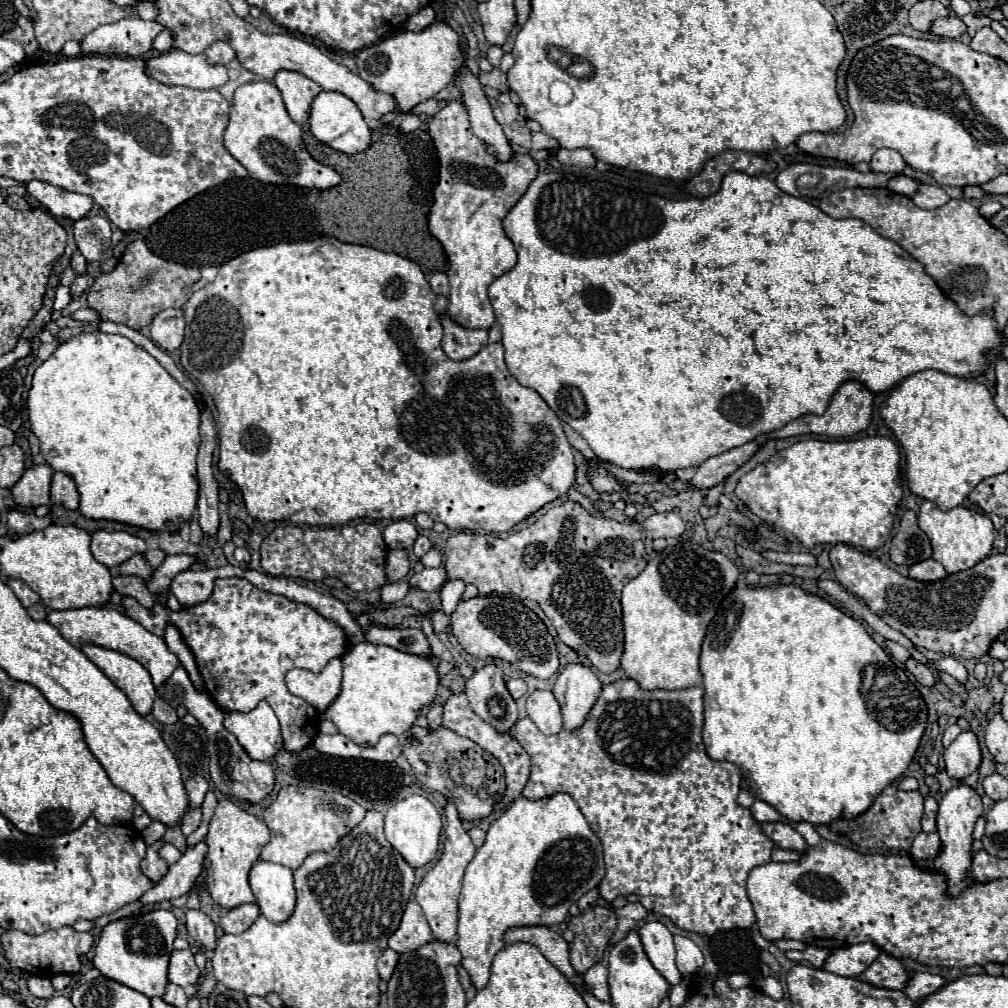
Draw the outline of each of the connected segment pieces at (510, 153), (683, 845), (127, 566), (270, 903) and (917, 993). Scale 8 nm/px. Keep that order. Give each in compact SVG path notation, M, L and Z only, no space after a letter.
M462 67L462 71L456 75L454 81L462 93L474 135L484 143L486 151L490 155L494 155L498 161L502 161L502 163L510 161L514 157L514 149L506 141L502 127L496 123L496 119L492 115L492 107L482 91L480 81L474 75L470 75L470 71L466 67Z
M620 679L614 681L612 685L606 685L598 697L598 701L594 703L592 711L586 717L586 723L582 725L580 731L560 731L556 735L542 735L538 731L538 727L534 727L534 723L526 717L520 719L514 725L514 735L518 739L518 743L524 747L524 751L530 755L532 761L532 769L530 769L530 779L522 791L522 797L538 801L544 797L552 797L556 793L568 793L576 805L580 807L580 811L584 813L590 829L596 833L596 837L602 841L602 849L604 849L604 863L606 863L606 875L600 883L600 895L606 901L614 901L620 895L638 895L640 903L656 915L668 917L676 927L690 931L690 933L700 933L700 935L714 935L718 931L728 931L728 929L748 929L756 917L754 917L754 909L752 903L746 895L744 889L744 881L748 877L748 873L758 867L758 865L766 865L770 863L770 855L774 849L774 843L762 835L760 831L760 823L754 821L754 817L750 815L750 809L740 807L738 805L738 791L740 791L740 769L730 763L730 761L714 761L706 755L704 743L702 743L702 725L704 725L704 689L702 687L688 687L688 689L680 689L680 691L664 691L664 689L654 689L654 691L644 691L640 689L640 685L634 679Z
M134 555L126 563L120 563L120 565L112 567L110 573L112 573L112 577L114 575L138 575L142 579L150 579L152 567L146 563L146 559L142 555Z
M256 861L250 871L250 887L256 905L268 921L282 923L292 915L296 905L292 869L278 863Z
M912 973L902 991L912 1001L918 1001L918 999L922 999L922 997L938 991L938 987L942 987L942 985L944 985L944 979L940 975L932 975L932 973Z

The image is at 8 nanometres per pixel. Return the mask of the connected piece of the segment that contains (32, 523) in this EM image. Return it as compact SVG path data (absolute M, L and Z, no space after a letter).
M10 511L8 517L6 517L6 525L12 533L32 533L32 531L38 531L38 529L44 529L50 525L50 517L48 521L46 519L40 519L32 513L24 513L24 511Z

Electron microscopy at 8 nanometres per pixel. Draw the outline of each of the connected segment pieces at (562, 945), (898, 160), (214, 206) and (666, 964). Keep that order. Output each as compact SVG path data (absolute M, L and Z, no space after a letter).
M514 927L506 931L504 935L506 945L514 945L518 941L536 945L542 951L542 955L578 989L578 993L586 991L582 975L576 973L568 961L568 943L560 933L552 931L550 927Z
M878 149L870 161L870 167L872 171L876 173L890 173L890 175L896 175L896 173L902 173L904 167L906 167L906 161L902 159L902 155L894 149Z
M304 129L306 149L314 159L326 159L342 175L342 183L326 191L276 187L252 177L235 178L194 199L144 231L148 247L162 259L188 267L224 265L226 261L266 245L282 241L308 241L334 237L344 243L358 243L390 251L420 265L430 275L448 271L442 243L428 231L432 189L438 183L436 147L424 129L414 133L390 131L374 135L372 145L354 155L334 151Z
M648 921L640 927L640 939L648 959L658 969L658 973L670 985L678 985L682 981L682 975L674 963L676 951L674 951L672 933L668 931L668 927L660 921Z

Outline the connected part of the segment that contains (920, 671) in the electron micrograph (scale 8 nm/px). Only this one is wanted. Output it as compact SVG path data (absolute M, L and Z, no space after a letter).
M910 657L910 659L906 659L904 665L906 665L906 669L908 669L908 671L910 671L910 673L912 673L912 675L922 683L922 685L932 687L932 685L936 683L936 675L934 675L934 673L932 673L924 663L918 663L916 659Z

